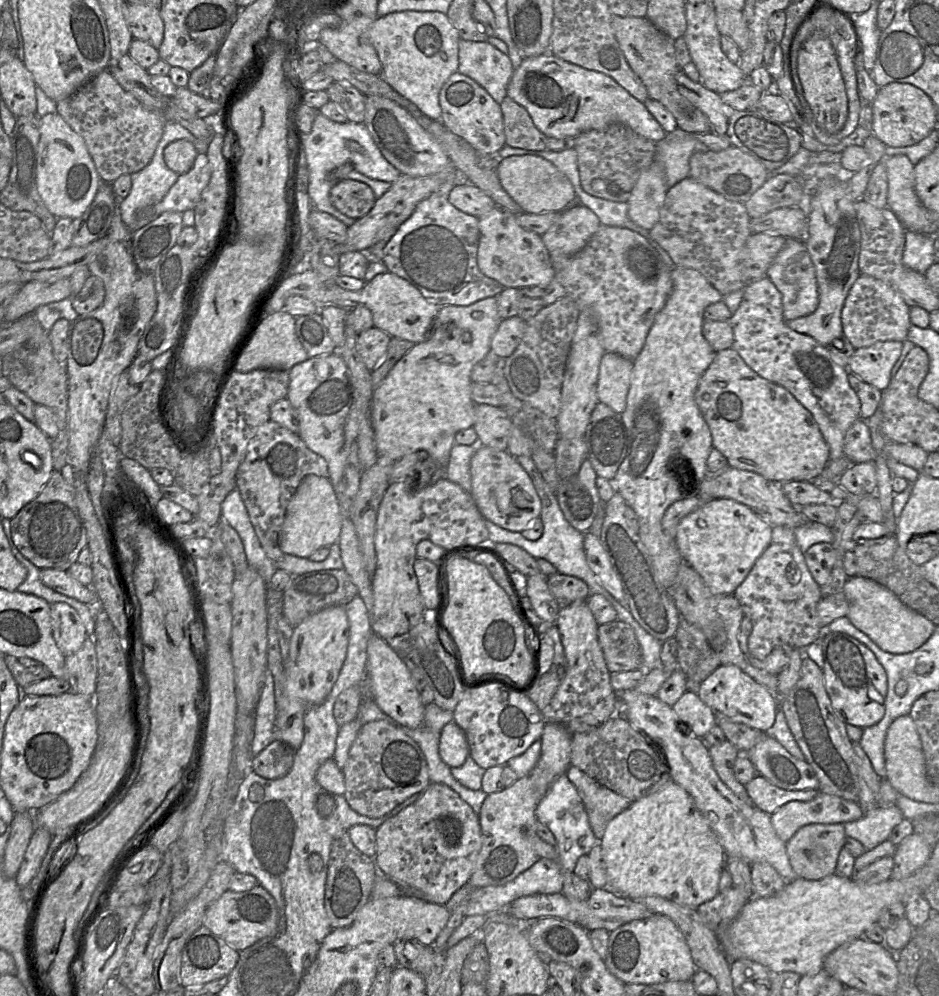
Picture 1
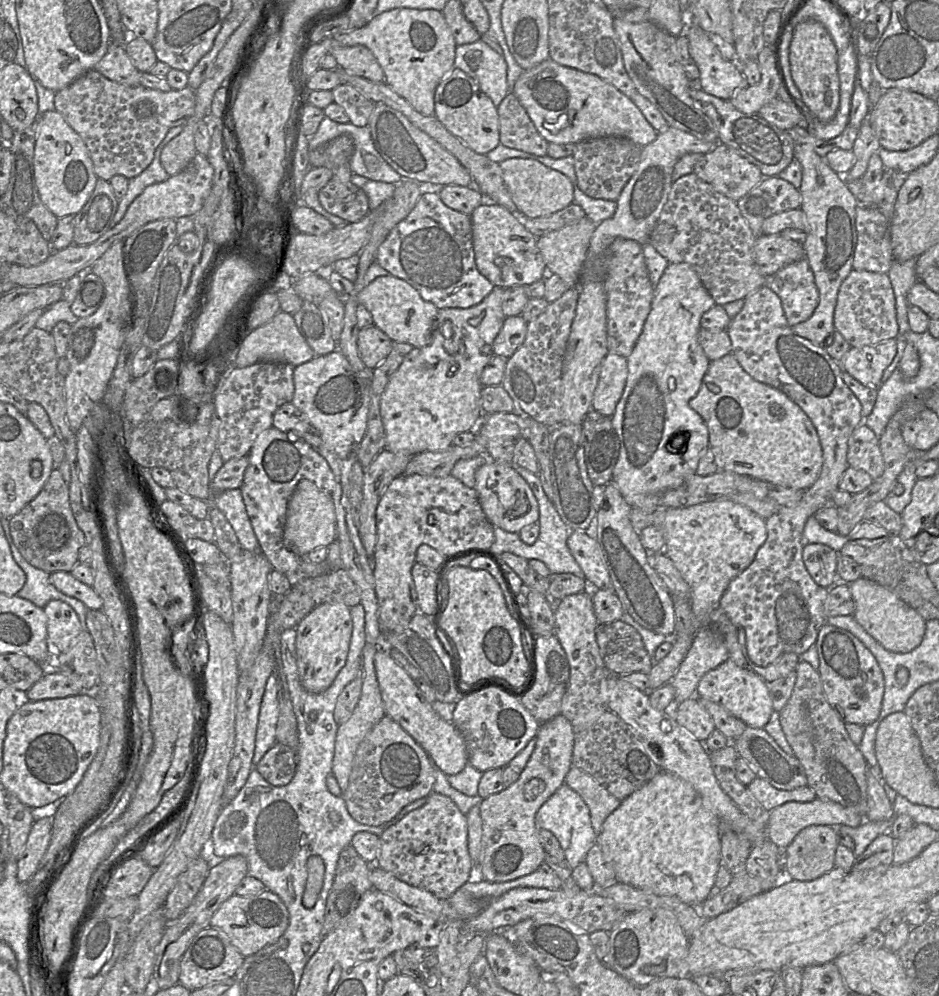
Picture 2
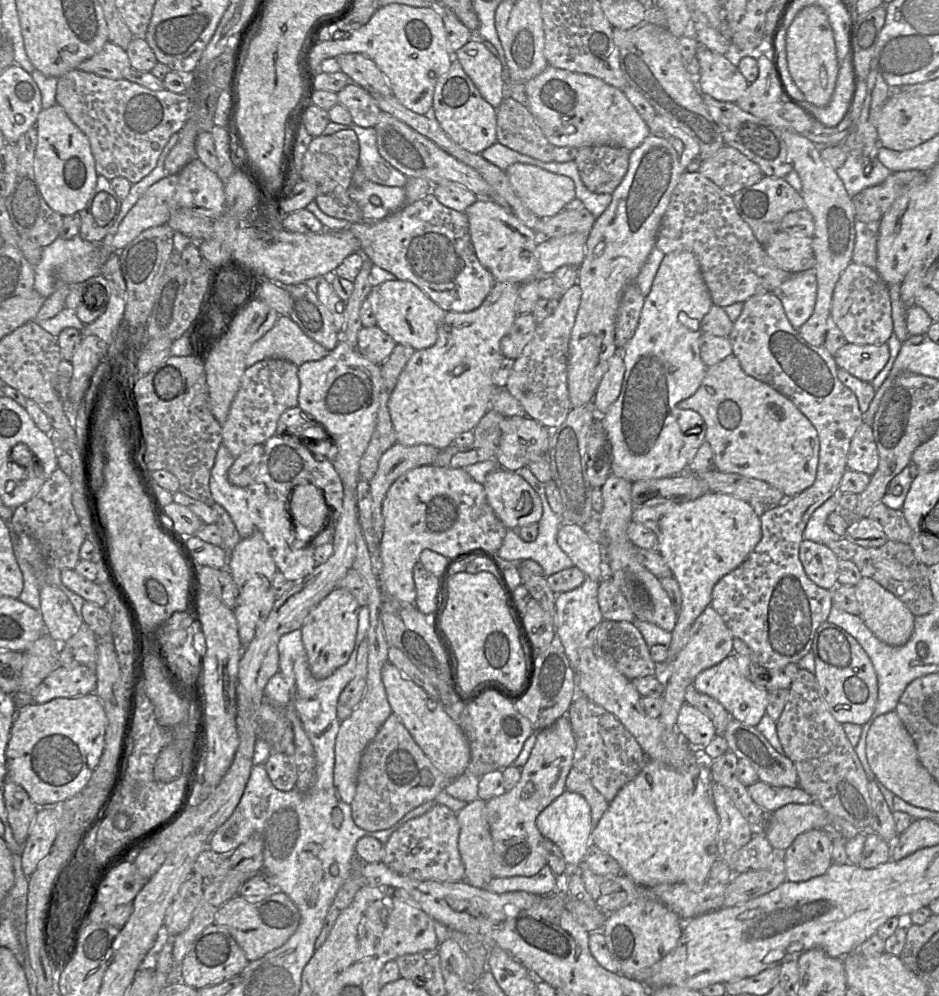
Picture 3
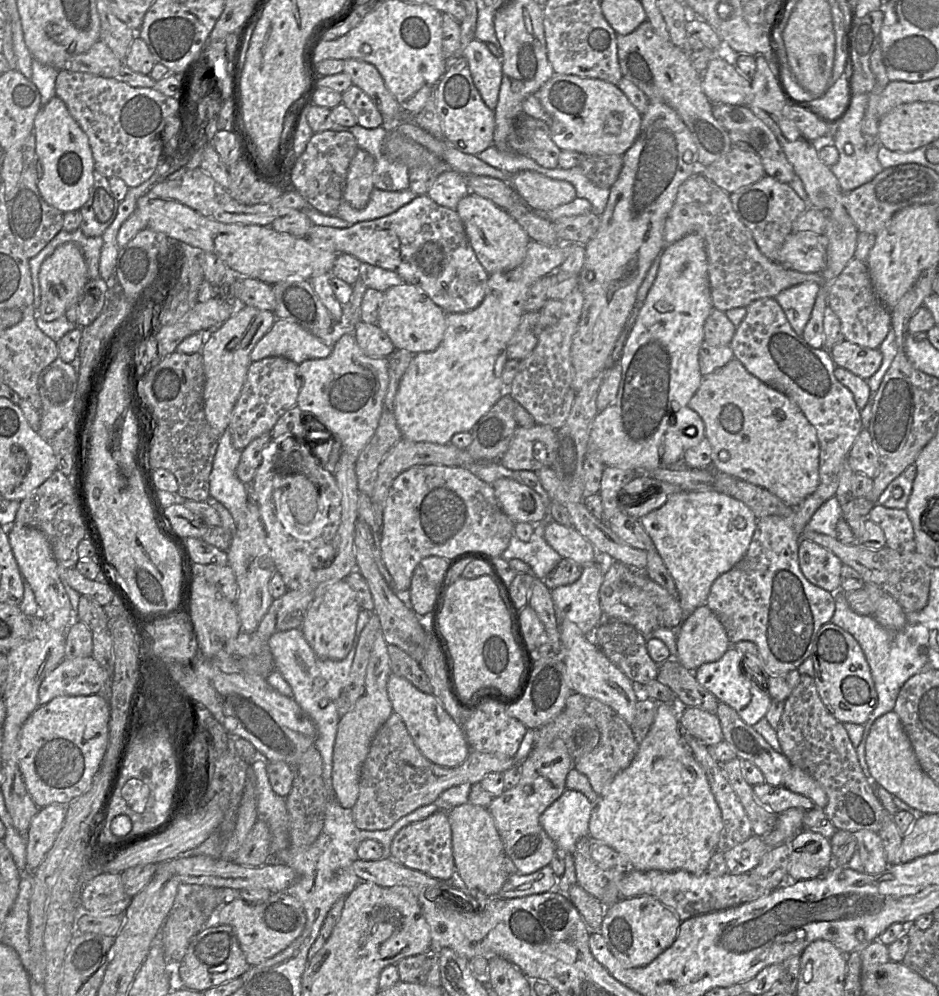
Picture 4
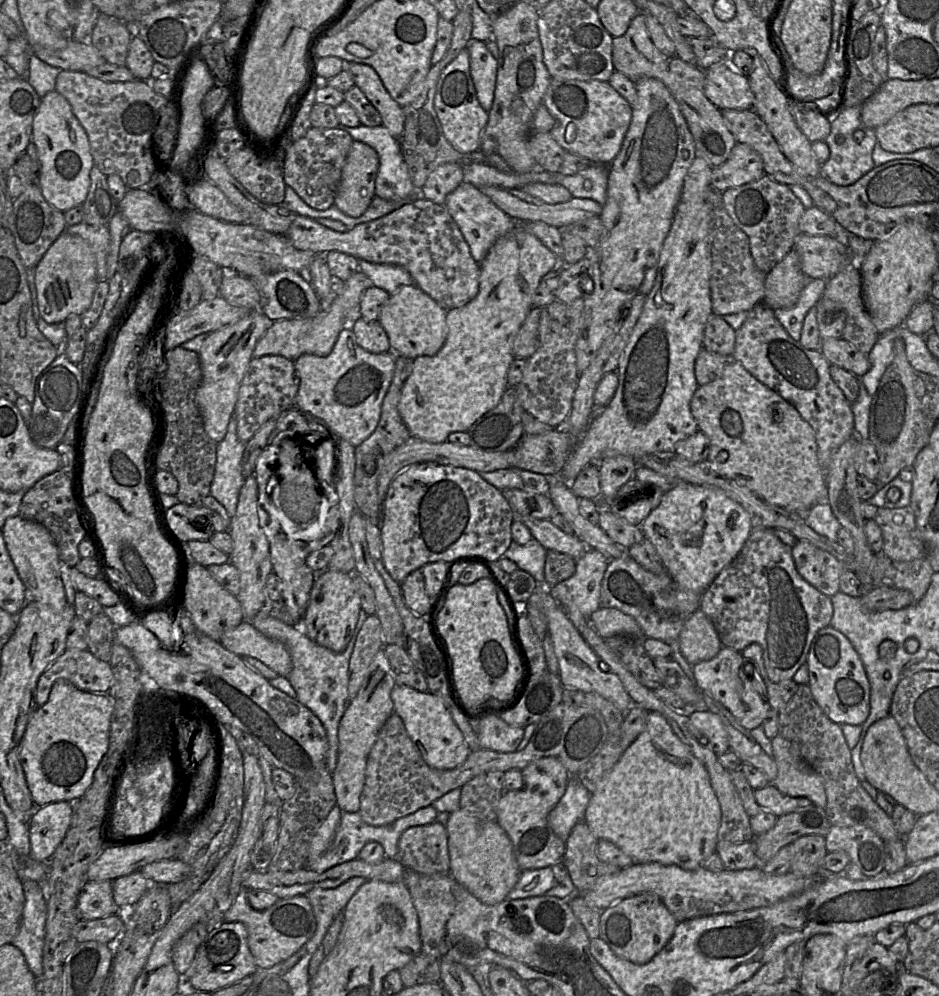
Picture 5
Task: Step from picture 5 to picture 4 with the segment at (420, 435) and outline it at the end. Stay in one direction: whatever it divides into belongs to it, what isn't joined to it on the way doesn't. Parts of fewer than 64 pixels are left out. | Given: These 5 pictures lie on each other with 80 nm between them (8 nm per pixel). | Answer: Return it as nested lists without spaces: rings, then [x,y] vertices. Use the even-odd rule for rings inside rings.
[[[531,240],[524,261],[507,272],[490,274],[486,295],[481,304],[463,313],[446,315],[446,329],[440,345],[431,352],[414,354],[403,374],[394,399],[394,415],[404,439],[413,442],[428,442],[445,445],[451,443],[454,434],[470,432],[473,426],[496,404],[506,392],[502,372],[507,356],[507,347],[523,317],[524,302],[531,285],[543,276],[559,270],[567,256],[564,243],[548,246]]]

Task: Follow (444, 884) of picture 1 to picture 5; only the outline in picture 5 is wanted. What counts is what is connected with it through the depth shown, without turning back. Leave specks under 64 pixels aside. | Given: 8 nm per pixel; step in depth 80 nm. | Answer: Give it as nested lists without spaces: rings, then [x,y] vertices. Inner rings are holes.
[[[439,822],[412,826],[399,838],[398,860],[404,868],[421,874],[449,875],[447,839],[446,827]]]

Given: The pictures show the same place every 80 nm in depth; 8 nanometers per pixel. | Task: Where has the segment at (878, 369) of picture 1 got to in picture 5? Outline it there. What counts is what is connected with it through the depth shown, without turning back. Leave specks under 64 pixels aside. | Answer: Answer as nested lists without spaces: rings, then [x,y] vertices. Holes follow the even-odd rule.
[[[844,338],[822,339],[819,350],[831,365],[842,367],[858,378],[871,367],[868,354],[859,351]]]

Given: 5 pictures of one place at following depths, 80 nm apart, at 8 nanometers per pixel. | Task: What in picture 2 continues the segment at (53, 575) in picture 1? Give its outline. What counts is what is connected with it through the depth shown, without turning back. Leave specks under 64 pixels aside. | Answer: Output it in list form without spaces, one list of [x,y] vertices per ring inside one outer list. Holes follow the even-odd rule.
[[[57,571],[49,576],[50,583],[63,594],[83,602],[89,609],[102,610],[103,601],[92,586],[73,577],[70,572]]]

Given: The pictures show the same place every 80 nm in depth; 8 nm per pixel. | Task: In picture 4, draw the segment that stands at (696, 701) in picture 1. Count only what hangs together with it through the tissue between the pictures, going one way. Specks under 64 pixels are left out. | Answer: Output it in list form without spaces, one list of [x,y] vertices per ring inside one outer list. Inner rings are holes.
[[[696,707],[682,708],[679,724],[683,732],[695,738],[707,747],[723,741],[723,733],[716,714]]]

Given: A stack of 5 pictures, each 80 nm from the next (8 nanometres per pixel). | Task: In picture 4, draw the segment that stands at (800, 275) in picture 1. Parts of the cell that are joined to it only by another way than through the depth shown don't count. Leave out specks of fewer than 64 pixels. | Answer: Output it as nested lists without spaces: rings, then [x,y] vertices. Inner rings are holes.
[[[807,281],[786,288],[775,297],[791,327],[800,336],[811,317],[820,290],[819,282]]]

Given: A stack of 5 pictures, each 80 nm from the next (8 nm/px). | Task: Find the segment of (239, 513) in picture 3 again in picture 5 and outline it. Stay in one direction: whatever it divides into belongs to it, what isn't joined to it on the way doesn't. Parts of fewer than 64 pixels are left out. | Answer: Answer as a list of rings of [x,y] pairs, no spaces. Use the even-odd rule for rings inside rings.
[[[234,410],[226,435],[217,446],[215,472],[210,488],[210,495],[226,508],[230,517],[236,514],[239,493],[245,481],[242,473],[245,447],[246,443],[237,436]]]

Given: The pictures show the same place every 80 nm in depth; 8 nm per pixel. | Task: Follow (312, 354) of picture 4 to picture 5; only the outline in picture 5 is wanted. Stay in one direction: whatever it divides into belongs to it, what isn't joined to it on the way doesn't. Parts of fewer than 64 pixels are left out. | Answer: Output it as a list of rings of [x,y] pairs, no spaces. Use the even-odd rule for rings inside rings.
[[[358,270],[344,282],[343,291],[340,294],[334,296],[329,304],[325,304],[323,310],[315,317],[302,319],[282,319],[273,322],[272,325],[264,333],[264,335],[257,342],[253,352],[253,358],[259,358],[266,355],[280,355],[287,359],[295,361],[303,354],[313,354],[317,356],[329,355],[333,350],[340,331],[344,327],[344,323],[346,322],[349,311],[355,310],[355,308],[358,306],[360,311],[361,298],[369,286],[372,285],[370,285],[370,281],[367,276],[360,270]]]

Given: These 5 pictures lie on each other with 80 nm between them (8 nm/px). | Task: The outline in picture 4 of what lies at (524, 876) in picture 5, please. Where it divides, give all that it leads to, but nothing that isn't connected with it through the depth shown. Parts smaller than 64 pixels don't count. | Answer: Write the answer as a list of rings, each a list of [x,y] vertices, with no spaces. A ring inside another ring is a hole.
[[[549,865],[531,874],[511,873],[497,896],[512,899],[549,892],[558,879]]]

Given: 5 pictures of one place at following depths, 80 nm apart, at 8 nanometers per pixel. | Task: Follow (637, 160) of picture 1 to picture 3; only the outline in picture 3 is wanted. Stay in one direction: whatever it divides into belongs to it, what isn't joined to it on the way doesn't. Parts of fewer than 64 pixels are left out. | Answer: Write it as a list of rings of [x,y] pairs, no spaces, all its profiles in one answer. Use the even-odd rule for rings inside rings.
[[[609,145],[577,150],[575,163],[587,189],[593,193],[612,195],[628,170],[631,150]]]

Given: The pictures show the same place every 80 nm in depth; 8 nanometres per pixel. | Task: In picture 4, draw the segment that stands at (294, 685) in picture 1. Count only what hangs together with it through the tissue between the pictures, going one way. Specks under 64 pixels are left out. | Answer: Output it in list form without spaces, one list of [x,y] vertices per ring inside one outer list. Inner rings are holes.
[[[340,580],[326,589],[316,589],[315,597],[299,629],[317,657],[339,661],[351,649],[360,610],[356,593],[345,580]]]

